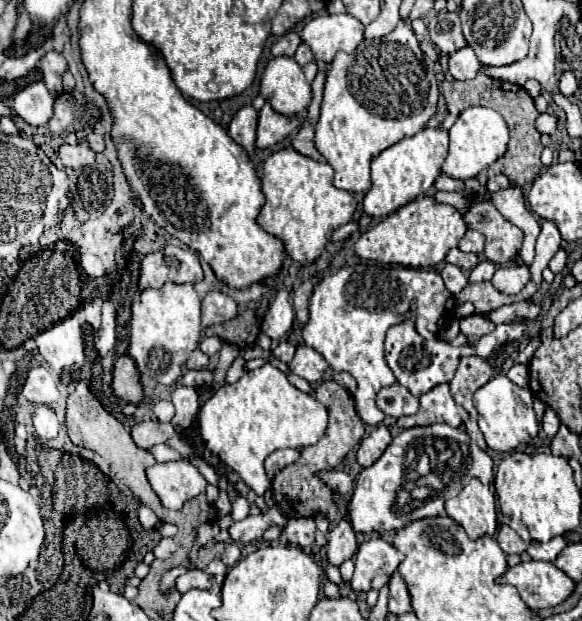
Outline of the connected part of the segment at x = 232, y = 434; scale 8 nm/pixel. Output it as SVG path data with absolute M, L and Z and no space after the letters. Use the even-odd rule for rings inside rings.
M265 363L245 373L237 383L217 389L199 409L197 421L205 447L263 497L271 489L265 459L283 447L301 449L317 443L327 429L327 409L313 395L293 387L283 371Z

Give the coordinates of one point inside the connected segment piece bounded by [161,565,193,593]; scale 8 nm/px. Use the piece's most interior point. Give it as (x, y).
(168, 582)

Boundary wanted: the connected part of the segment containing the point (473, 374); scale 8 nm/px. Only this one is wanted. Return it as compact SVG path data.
M503 349L497 351L497 355L489 361L485 359L479 359L479 357L463 357L460 360L459 366L455 371L455 377L453 381L449 383L451 385L451 395L453 399L465 407L465 411L469 411L469 421L465 423L465 431L469 433L469 437L473 437L473 441L477 445L481 445L481 449L487 451L487 443L477 427L477 409L473 405L473 393L483 387L491 375L493 375L493 367L495 367L495 361L497 357L501 355Z

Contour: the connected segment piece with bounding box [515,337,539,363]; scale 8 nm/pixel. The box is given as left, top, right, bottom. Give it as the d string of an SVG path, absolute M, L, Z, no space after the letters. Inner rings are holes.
M537 337L537 339L533 339L533 341L529 341L529 345L527 345L525 349L521 349L521 351L519 351L519 355L517 355L515 363L529 363L529 361L531 361L531 357L533 357L533 353L535 353L535 349L537 349L537 345L539 345L539 337Z

